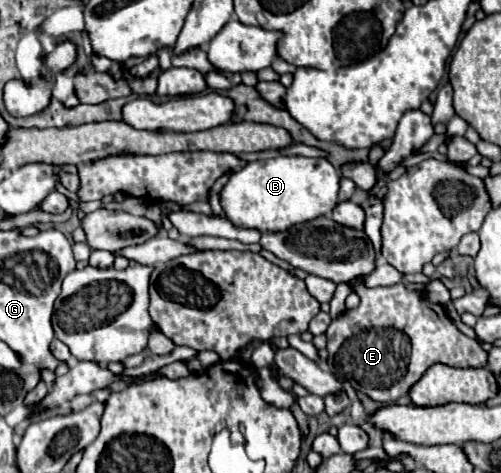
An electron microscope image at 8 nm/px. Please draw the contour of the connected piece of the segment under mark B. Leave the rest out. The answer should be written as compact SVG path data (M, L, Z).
M278 155L266 161L252 161L234 173L220 193L226 219L238 227L266 231L286 231L296 223L316 217L330 217L338 205L340 173L328 159L308 159L300 155Z

